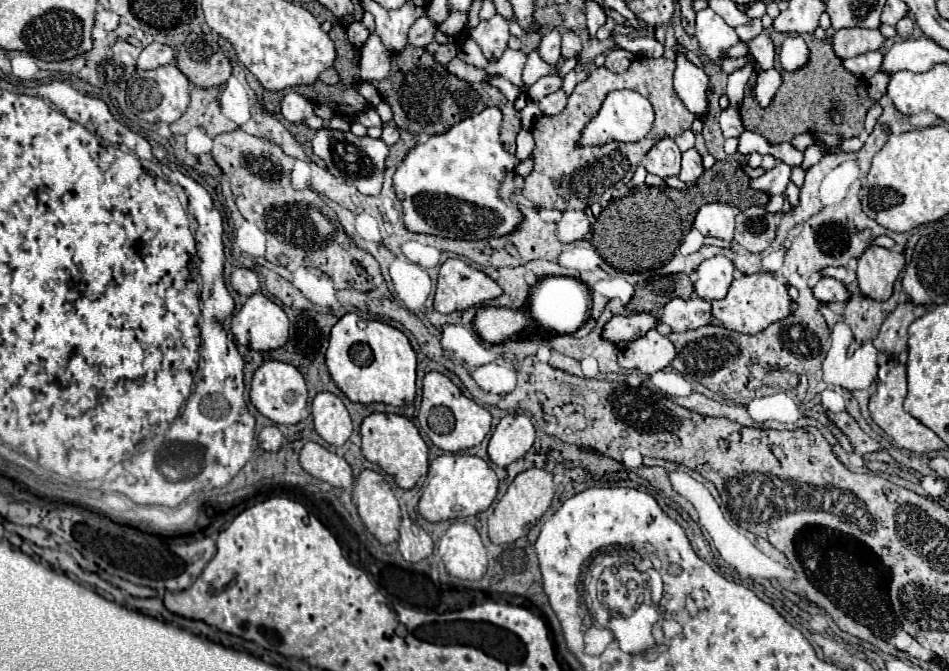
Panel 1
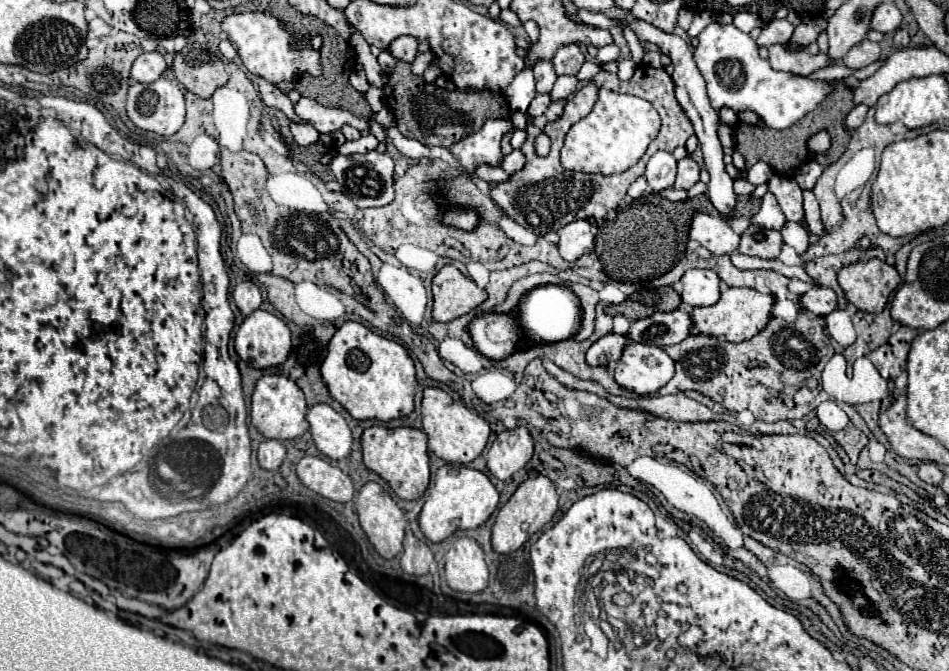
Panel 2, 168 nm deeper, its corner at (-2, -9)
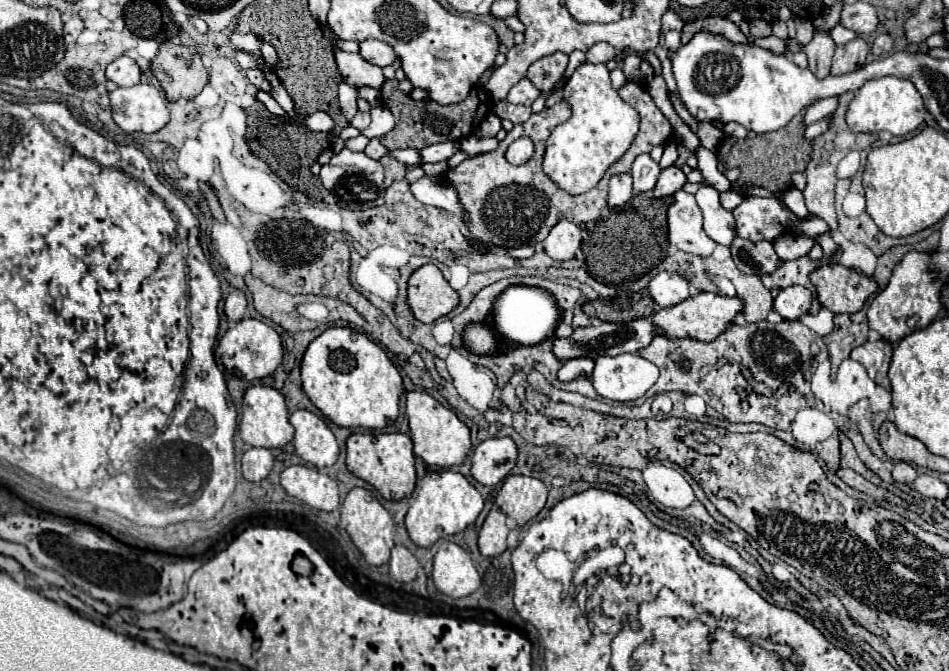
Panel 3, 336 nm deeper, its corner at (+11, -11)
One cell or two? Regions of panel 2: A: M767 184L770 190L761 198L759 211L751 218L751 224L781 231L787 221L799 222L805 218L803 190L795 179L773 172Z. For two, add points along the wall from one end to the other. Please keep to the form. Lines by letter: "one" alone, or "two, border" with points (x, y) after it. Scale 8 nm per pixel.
A: two, border (768, 192), (773, 194), (787, 220)

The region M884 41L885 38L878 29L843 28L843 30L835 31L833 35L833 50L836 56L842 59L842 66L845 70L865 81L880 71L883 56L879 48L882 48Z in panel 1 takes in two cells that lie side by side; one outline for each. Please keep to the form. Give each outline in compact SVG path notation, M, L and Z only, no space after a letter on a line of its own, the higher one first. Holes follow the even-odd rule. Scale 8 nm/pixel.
M843 28L833 35L833 50L838 58L854 58L865 52L879 50L884 41L878 29Z
M879 50L865 52L854 58L842 59L842 66L848 72L854 74L858 78L863 78L864 81L871 78L880 71L881 61L883 56Z

